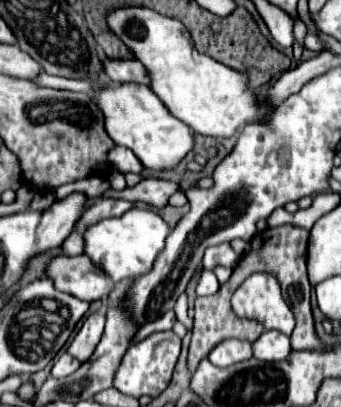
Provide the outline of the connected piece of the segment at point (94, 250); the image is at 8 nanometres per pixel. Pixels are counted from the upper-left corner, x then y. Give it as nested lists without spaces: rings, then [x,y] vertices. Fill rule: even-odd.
[[[129,209],[117,219],[103,219],[85,231],[85,253],[101,267],[115,283],[123,279],[135,279],[153,269],[155,259],[165,249],[165,239],[171,233],[171,227],[149,209]]]

